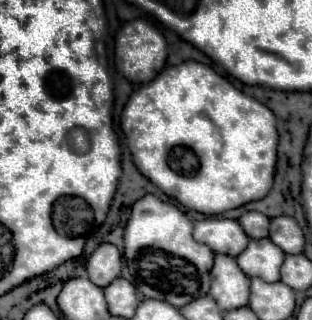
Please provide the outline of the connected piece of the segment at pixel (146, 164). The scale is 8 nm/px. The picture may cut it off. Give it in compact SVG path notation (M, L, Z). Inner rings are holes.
M194 60L164 68L152 82L140 86L122 110L122 126L136 168L164 194L190 210L214 216L252 200L264 198L272 188L276 168L276 116L256 98L246 96L210 66Z

